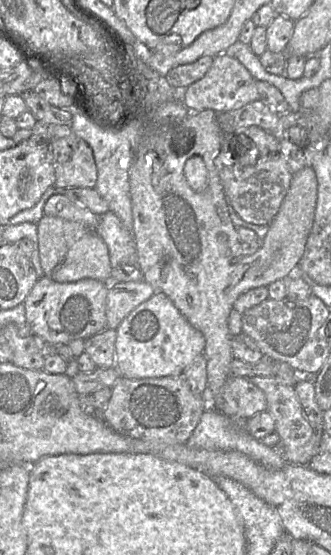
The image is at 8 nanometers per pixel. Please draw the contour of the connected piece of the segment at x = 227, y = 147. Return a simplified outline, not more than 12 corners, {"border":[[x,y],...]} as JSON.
{"border":[[225,133],[215,166],[227,204],[269,226],[293,177],[278,137]]}

